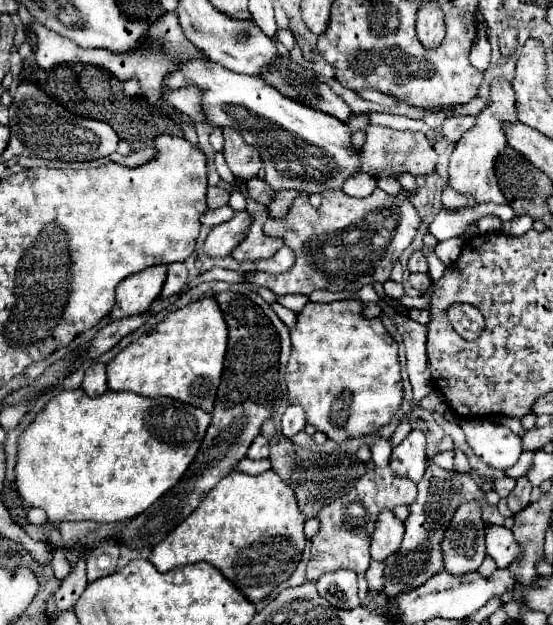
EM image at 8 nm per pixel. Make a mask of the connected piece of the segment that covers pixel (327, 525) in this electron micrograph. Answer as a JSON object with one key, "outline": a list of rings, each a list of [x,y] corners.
{"outline":[[[390,466],[386,468],[366,468],[366,472],[358,478],[356,486],[348,490],[342,498],[330,502],[320,510],[320,530],[310,540],[312,542],[312,558],[308,562],[308,580],[316,582],[320,576],[334,572],[336,568],[350,568],[356,574],[366,572],[370,564],[370,534],[374,530],[374,522],[380,510],[394,510],[400,504],[412,504],[416,500],[416,484],[408,482],[408,478],[396,478]]]}

